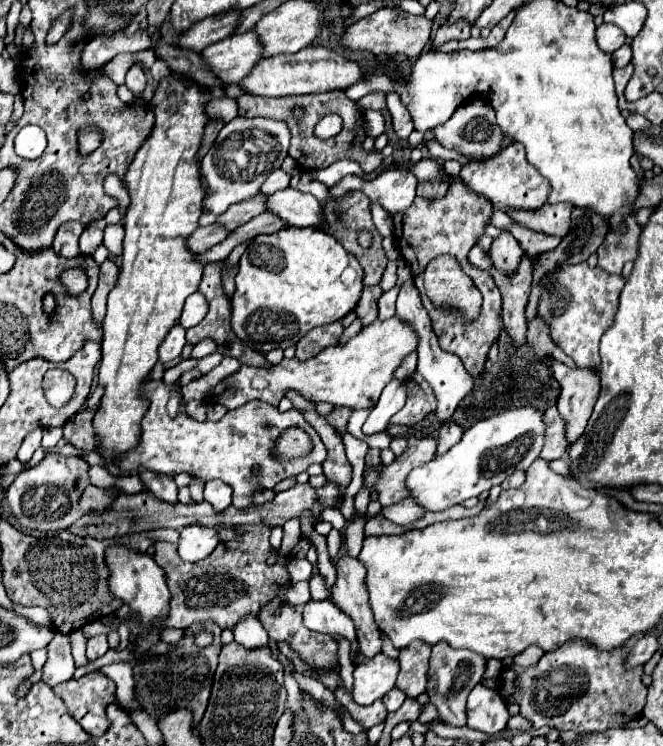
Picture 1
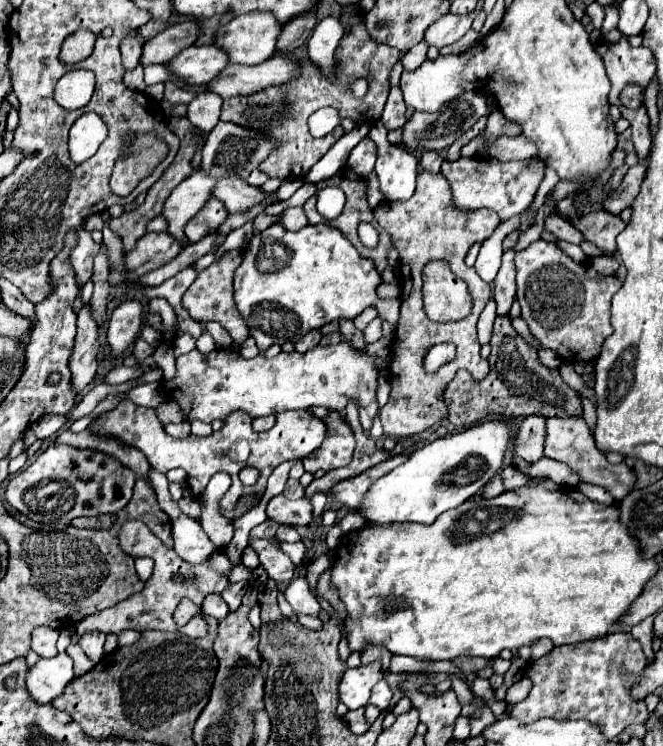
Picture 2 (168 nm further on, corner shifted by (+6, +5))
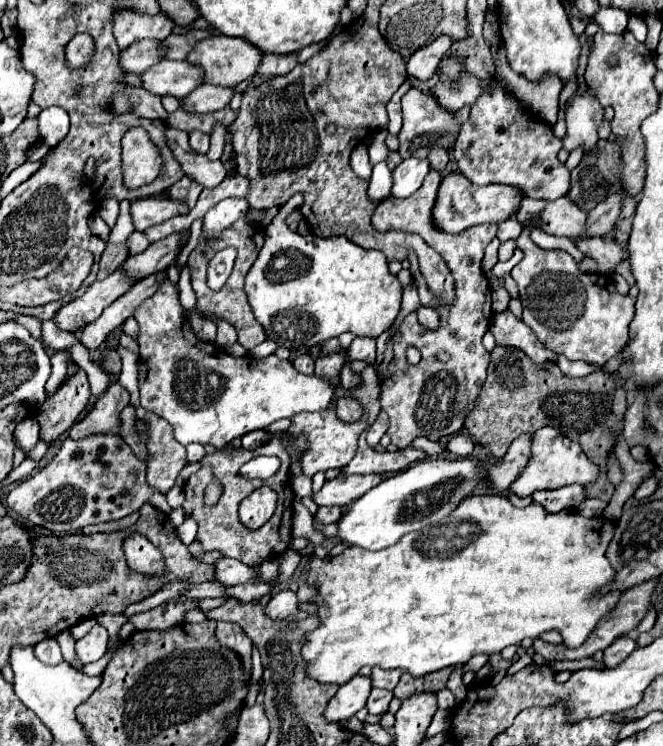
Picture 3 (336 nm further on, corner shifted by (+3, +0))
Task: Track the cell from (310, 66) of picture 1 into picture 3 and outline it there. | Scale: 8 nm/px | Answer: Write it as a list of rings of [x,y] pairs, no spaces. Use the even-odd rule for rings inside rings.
[[[203,83],[201,87],[197,87],[197,91],[193,91],[193,95],[187,95],[183,99],[183,107],[185,111],[191,113],[213,113],[227,107],[233,95],[235,95],[233,87]]]

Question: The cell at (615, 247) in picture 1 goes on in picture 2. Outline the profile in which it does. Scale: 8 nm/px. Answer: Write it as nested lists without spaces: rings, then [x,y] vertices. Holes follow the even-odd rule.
[[[604,210],[584,214],[582,218],[574,218],[574,220],[570,220],[570,224],[576,226],[584,234],[586,240],[594,242],[596,246],[600,246],[606,252],[616,252],[616,236],[626,226],[620,220],[620,216],[608,214]]]

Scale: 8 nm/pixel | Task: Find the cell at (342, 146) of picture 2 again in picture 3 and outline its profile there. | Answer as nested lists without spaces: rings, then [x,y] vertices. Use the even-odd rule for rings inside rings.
[[[293,195],[285,205],[279,207],[273,221],[265,227],[265,243],[259,251],[257,261],[245,277],[245,293],[255,319],[263,325],[267,339],[275,341],[279,347],[289,347],[291,353],[307,351],[325,339],[337,337],[345,331],[357,337],[381,335],[389,329],[401,307],[401,285],[395,275],[387,269],[387,259],[379,251],[365,251],[363,247],[351,243],[343,235],[335,237],[303,237],[291,231],[285,223],[287,215],[303,205],[303,195]]]

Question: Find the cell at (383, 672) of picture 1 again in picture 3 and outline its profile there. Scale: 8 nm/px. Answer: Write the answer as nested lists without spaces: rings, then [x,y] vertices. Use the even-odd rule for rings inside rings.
[[[361,675],[343,683],[339,691],[335,693],[335,697],[329,701],[325,717],[333,721],[345,721],[347,717],[353,717],[359,709],[367,705],[371,689],[373,689],[371,679],[361,677]]]

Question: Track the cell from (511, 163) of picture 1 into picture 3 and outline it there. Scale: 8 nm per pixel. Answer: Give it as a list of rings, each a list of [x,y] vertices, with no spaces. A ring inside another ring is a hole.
[[[451,171],[441,181],[433,219],[439,229],[447,233],[461,233],[479,223],[501,223],[511,219],[521,205],[521,197],[523,193],[519,187],[503,183],[489,183],[485,187],[477,187],[475,183],[469,183],[469,179],[465,179],[465,175],[461,175],[459,171]]]

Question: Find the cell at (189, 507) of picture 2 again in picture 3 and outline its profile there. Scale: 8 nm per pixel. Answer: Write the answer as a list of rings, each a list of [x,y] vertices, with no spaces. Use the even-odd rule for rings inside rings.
[[[186,518],[184,523],[176,528],[176,533],[185,545],[190,545],[196,538],[198,525],[192,518]]]

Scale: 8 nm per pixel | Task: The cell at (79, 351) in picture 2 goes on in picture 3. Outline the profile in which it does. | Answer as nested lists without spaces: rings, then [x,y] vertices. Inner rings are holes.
[[[79,367],[55,393],[49,397],[37,415],[39,427],[41,427],[41,439],[47,443],[53,443],[63,431],[67,431],[81,411],[87,407],[87,401],[91,397],[87,373]]]

